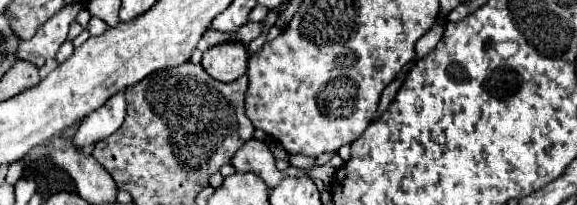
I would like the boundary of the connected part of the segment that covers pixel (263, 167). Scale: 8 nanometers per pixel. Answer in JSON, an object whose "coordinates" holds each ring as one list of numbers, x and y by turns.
{"coordinates":[[250,138,232,158,232,166,236,172,254,172,258,174,268,188,274,188,282,182,284,174,276,170,274,166,274,156,268,150,268,146,262,140]]}

